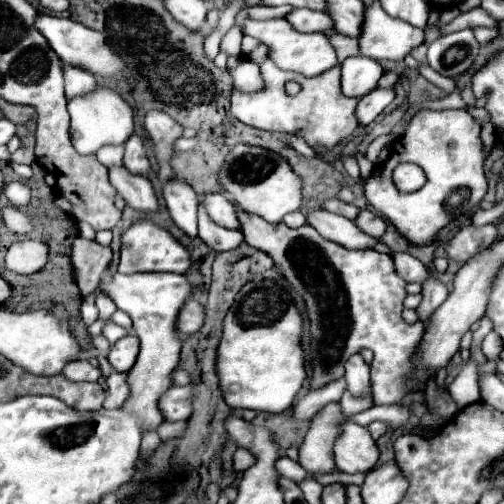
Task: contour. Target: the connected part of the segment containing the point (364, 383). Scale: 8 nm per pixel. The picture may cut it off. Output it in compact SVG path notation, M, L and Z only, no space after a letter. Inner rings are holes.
M360 354L350 356L346 360L344 368L346 368L346 376L344 378L346 378L348 390L354 396L370 392L370 368L368 368L368 364L364 362L364 358Z

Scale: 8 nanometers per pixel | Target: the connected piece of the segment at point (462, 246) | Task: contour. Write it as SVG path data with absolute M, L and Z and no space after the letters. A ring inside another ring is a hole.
M468 224L462 230L458 230L458 234L448 242L446 252L448 258L456 262L466 262L474 258L478 252L490 248L496 240L498 240L498 228L494 224L486 224L480 228Z

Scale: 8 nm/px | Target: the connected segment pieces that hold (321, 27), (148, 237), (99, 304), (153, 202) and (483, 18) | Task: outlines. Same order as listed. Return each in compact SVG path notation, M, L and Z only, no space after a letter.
M292 10L286 20L298 28L298 32L324 32L326 28L332 28L332 20L328 14L322 14L318 10Z
M150 220L134 222L122 234L122 248L120 248L120 264L118 272L176 272L182 274L190 268L190 254L188 250L174 240L164 228L152 224Z
M96 294L95 305L96 308L98 308L100 320L108 320L108 318L110 318L110 316L116 312L114 302L112 302L110 298L102 296L102 294Z
M112 168L110 182L126 200L126 206L140 212L158 212L158 200L152 184L144 176L130 176L126 168Z
M476 8L476 10L470 10L466 14L460 14L458 18L454 18L452 22L444 24L444 22L436 22L434 26L430 28L436 28L440 34L450 34L454 30L462 30L462 28L474 28L474 26L488 26L488 28L494 28L496 26L496 20L490 18L490 14L486 14L482 8Z

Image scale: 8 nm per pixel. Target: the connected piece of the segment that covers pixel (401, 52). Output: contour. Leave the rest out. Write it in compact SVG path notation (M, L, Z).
M380 4L366 8L366 26L362 26L360 54L376 62L400 62L410 50L424 42L424 30L388 16Z

